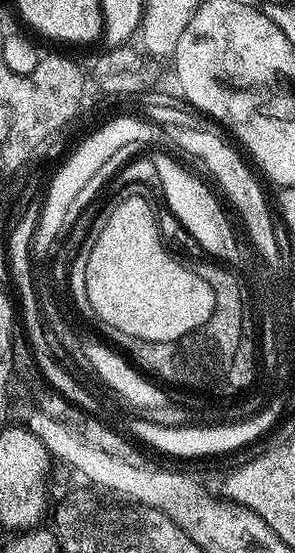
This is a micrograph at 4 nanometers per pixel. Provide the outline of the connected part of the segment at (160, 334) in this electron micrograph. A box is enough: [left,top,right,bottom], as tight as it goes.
[85,196,215,341]

